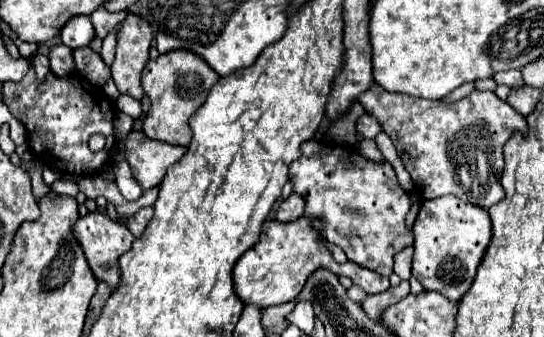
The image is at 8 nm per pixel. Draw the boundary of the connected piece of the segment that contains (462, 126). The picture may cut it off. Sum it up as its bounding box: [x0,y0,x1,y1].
[359,85,527,209]

